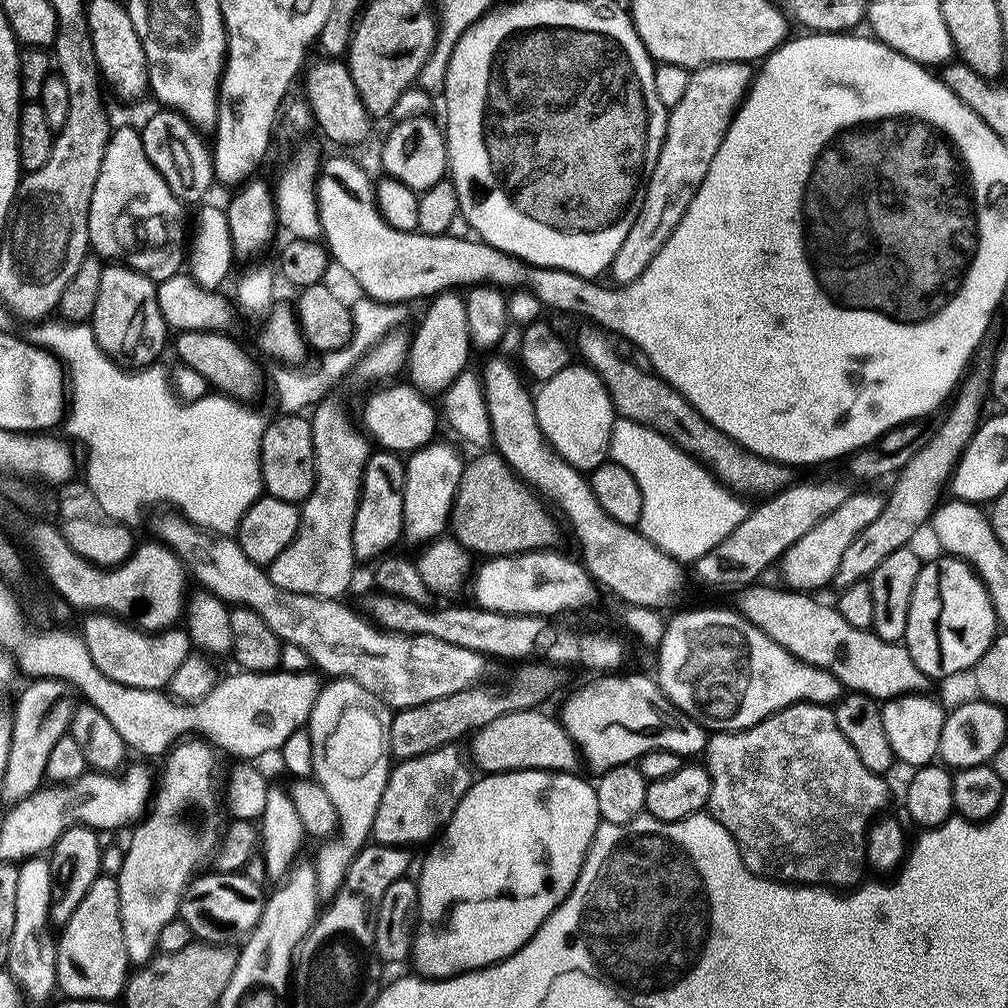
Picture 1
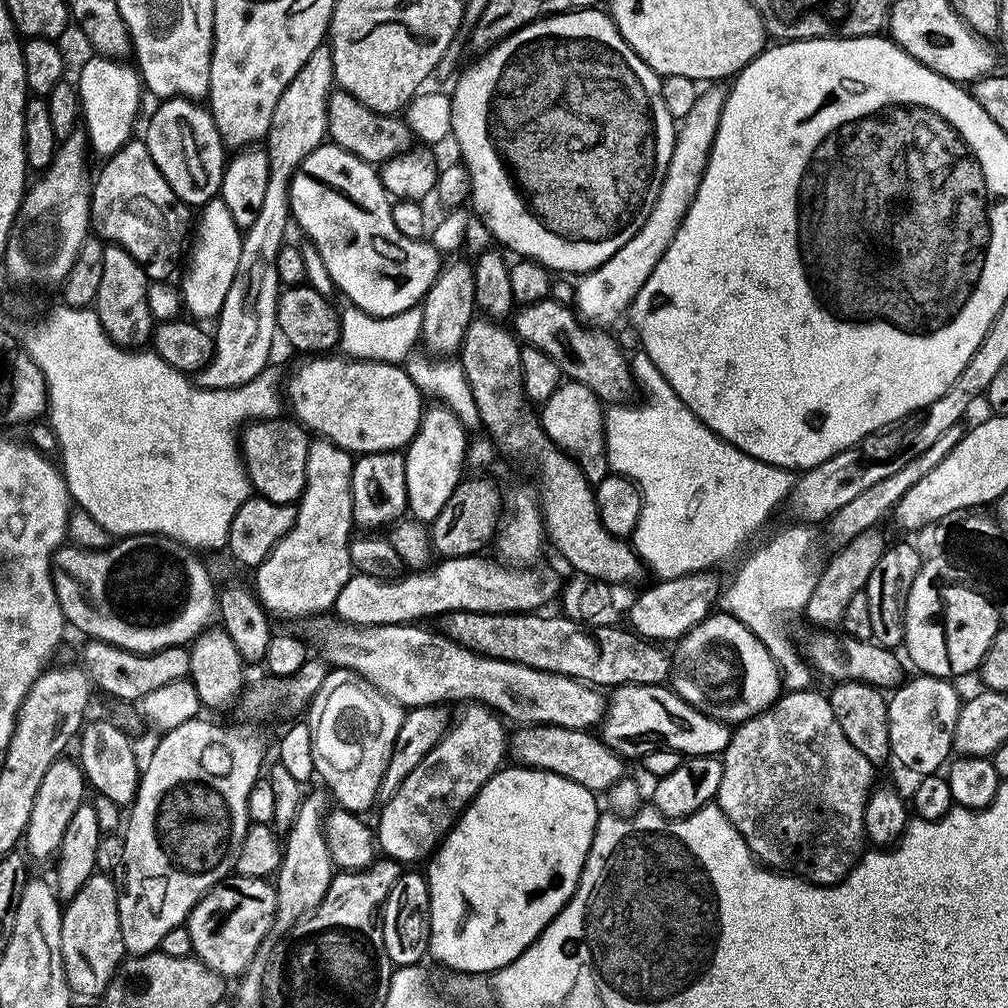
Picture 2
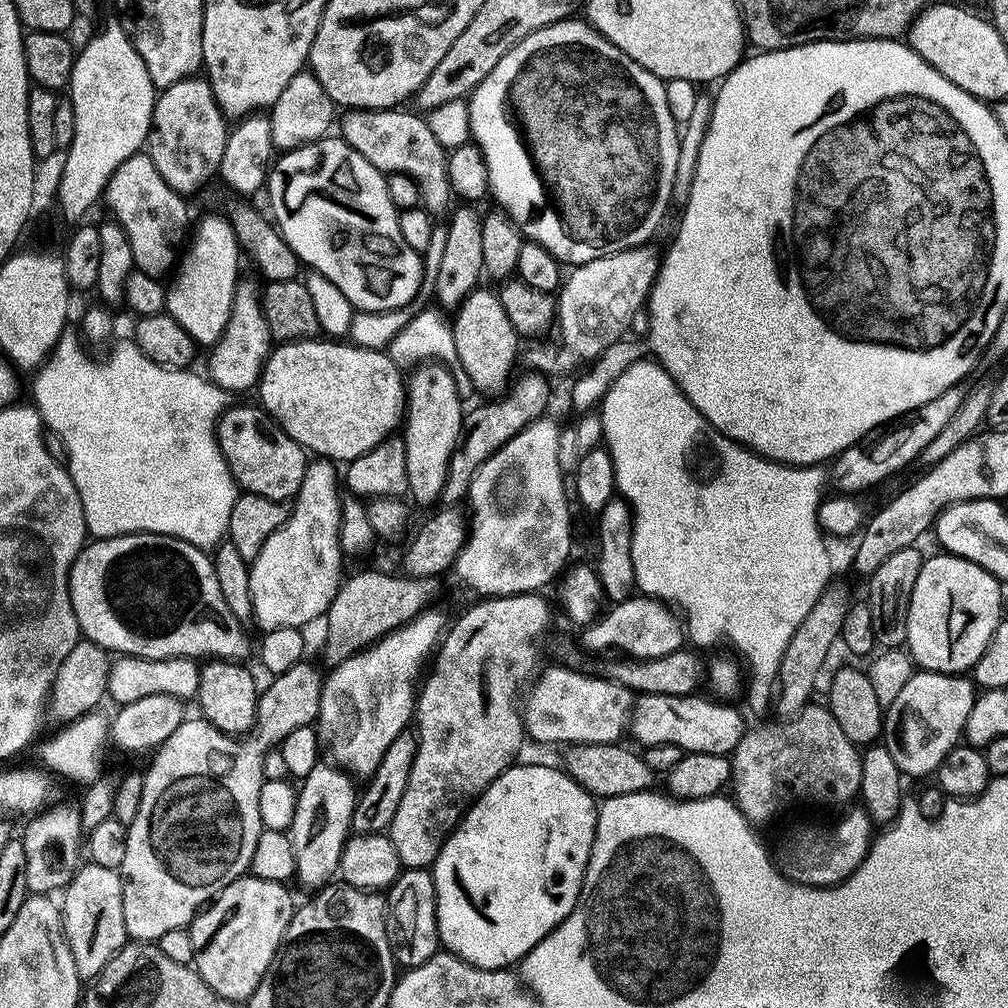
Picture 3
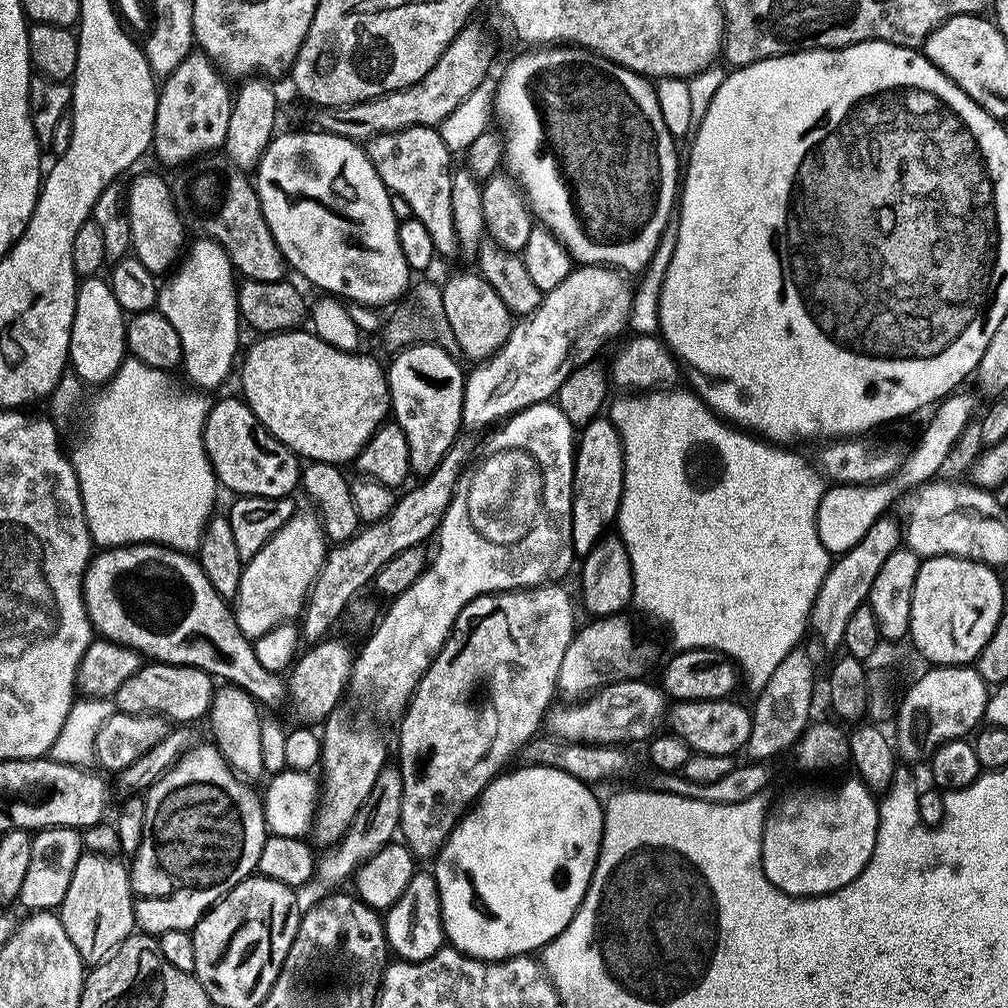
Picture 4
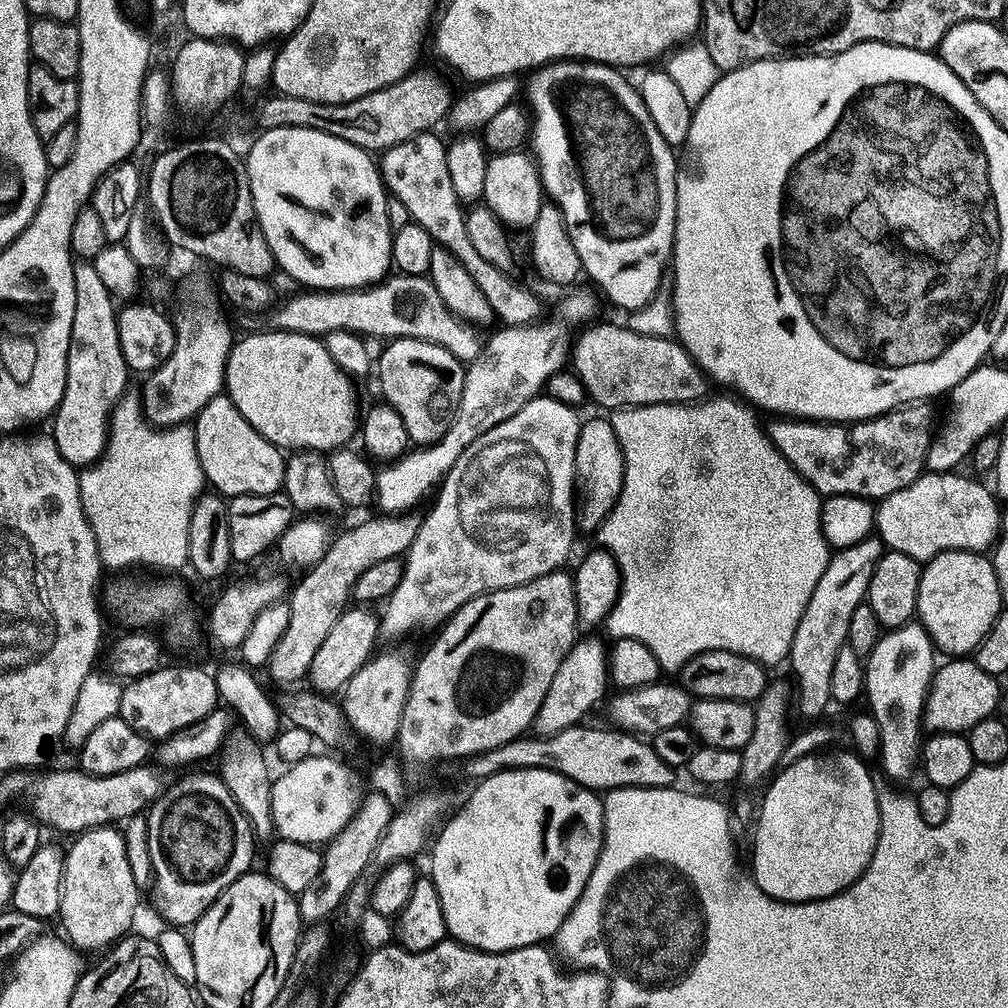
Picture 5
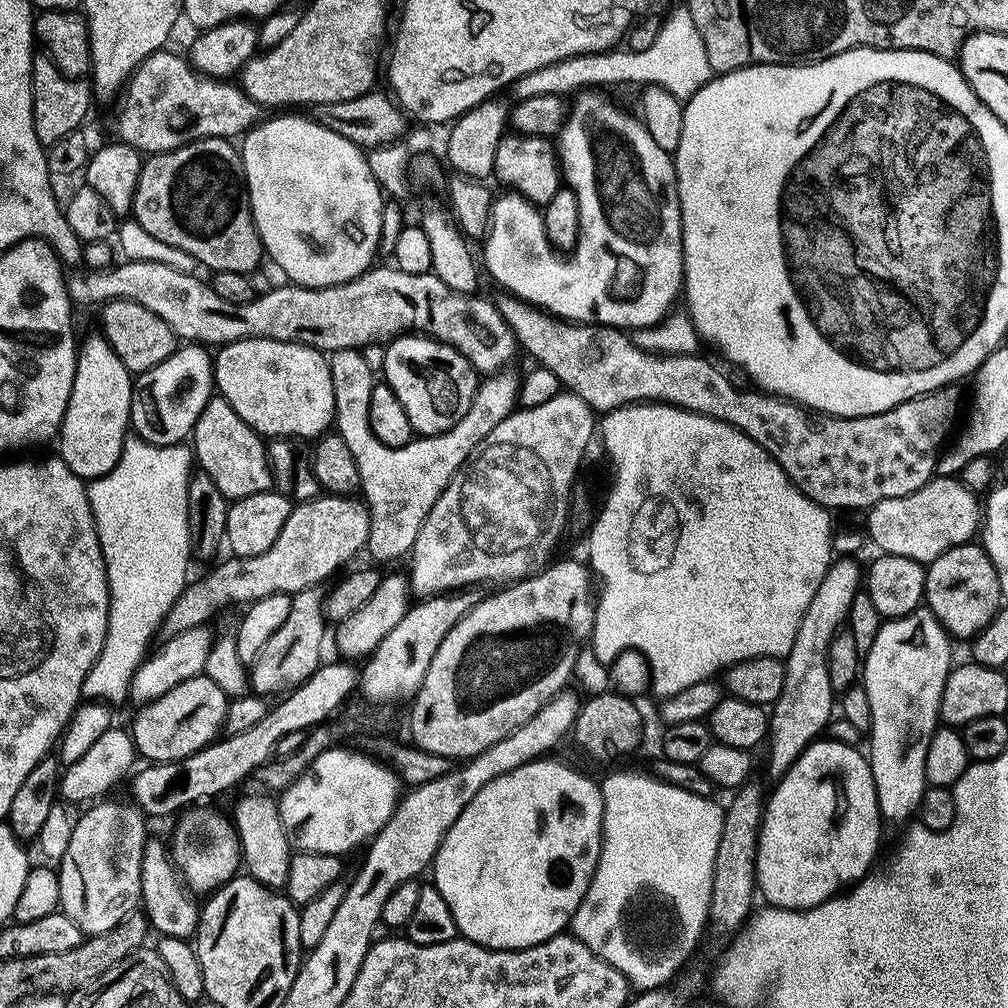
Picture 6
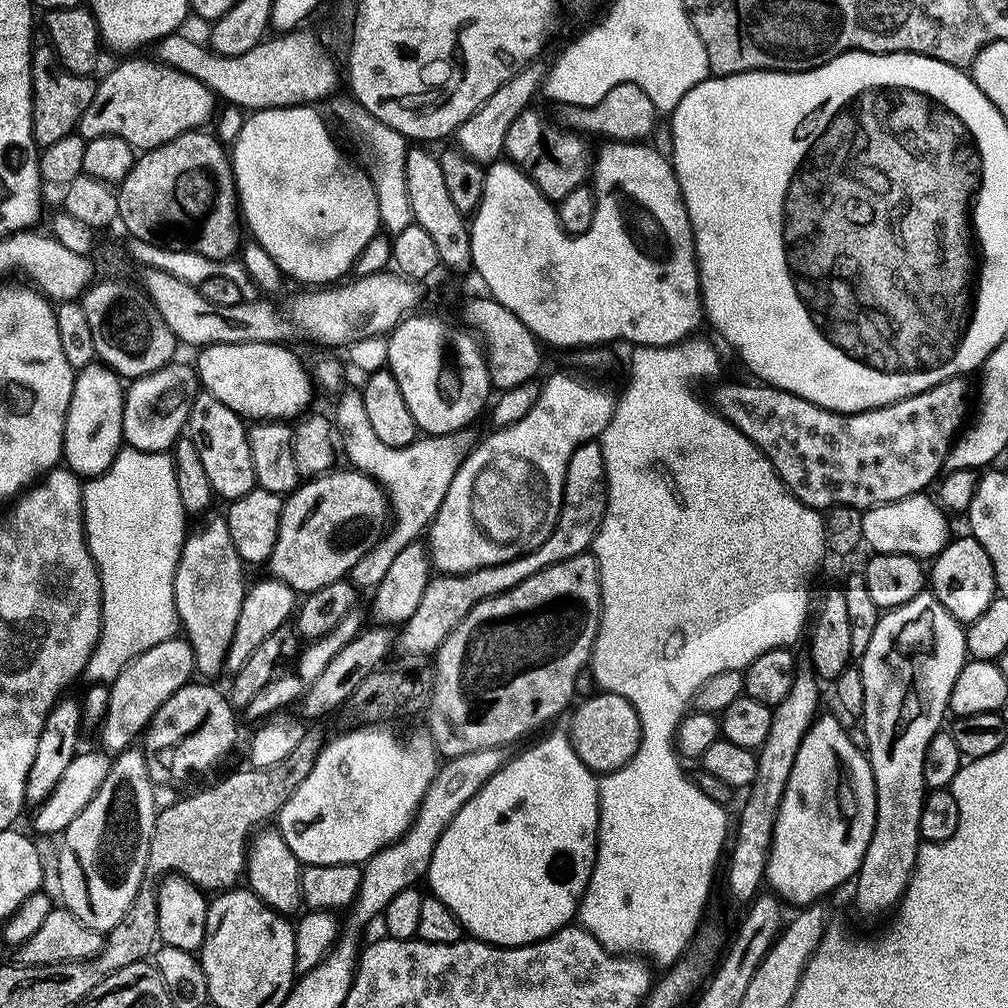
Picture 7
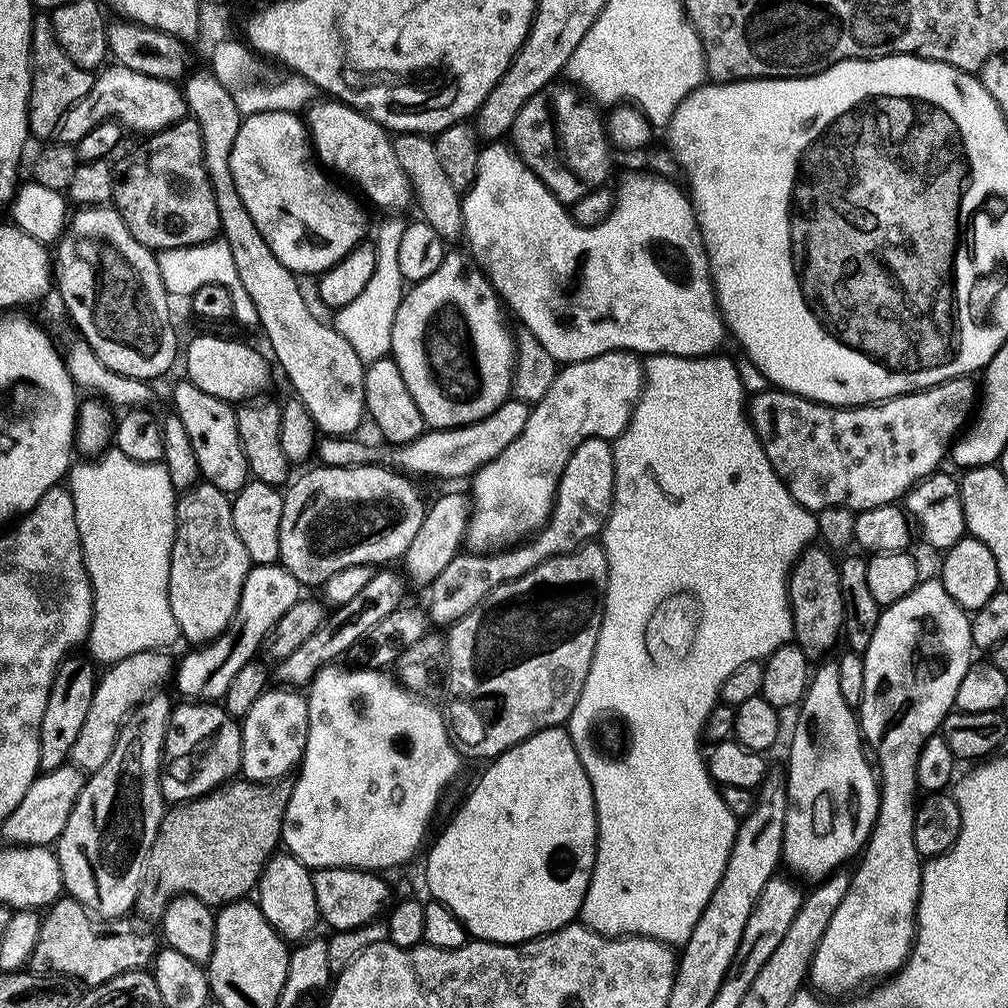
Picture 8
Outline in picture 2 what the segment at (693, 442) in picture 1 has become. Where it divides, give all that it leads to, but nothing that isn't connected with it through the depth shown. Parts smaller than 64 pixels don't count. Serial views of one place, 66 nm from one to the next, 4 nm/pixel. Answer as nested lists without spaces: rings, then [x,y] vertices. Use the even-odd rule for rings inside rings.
[[[554,298],[525,305],[519,312],[514,318],[514,332],[525,345],[540,349],[551,360],[562,363],[563,375],[569,381],[584,384],[605,405],[616,406],[627,401],[624,399],[632,392],[632,368],[611,331],[597,330],[581,322],[569,305],[560,304]]]

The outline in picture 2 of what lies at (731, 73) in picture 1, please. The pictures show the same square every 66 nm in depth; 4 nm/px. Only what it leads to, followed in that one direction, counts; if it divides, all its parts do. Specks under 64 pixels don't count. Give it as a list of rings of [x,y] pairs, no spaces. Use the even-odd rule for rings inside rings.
[[[723,87],[709,88],[712,88],[709,92],[704,90],[699,93],[693,110],[685,116],[684,120],[679,121],[674,158],[670,158],[670,170],[666,170],[666,178],[662,182],[658,202],[646,226],[614,258],[600,268],[585,273],[579,279],[580,284],[577,283],[574,292],[577,313],[585,323],[597,329],[611,329],[623,315],[625,317],[629,313],[642,287],[650,280],[650,275],[657,269],[666,250],[677,237],[690,206],[694,206],[694,198],[698,198],[698,190],[702,186],[702,178],[706,174],[714,150],[714,142],[718,138],[726,99],[725,89],[720,89]]]

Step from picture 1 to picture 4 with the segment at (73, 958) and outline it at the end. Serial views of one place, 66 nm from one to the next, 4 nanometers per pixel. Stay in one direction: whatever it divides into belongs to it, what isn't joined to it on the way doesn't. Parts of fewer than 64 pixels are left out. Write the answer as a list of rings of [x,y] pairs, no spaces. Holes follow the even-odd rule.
[[[85,854],[78,862],[78,870],[74,870],[70,894],[66,894],[66,902],[58,909],[66,934],[88,966],[105,963],[138,928],[130,868],[127,863],[119,864],[118,860],[111,856]]]

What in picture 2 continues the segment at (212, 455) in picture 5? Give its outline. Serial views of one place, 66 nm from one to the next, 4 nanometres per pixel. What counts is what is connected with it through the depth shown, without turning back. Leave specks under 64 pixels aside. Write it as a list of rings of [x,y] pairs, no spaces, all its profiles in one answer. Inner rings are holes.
[[[277,418],[252,422],[242,432],[242,455],[252,487],[270,502],[299,505],[308,485],[306,466],[310,462],[313,437],[295,419]]]

